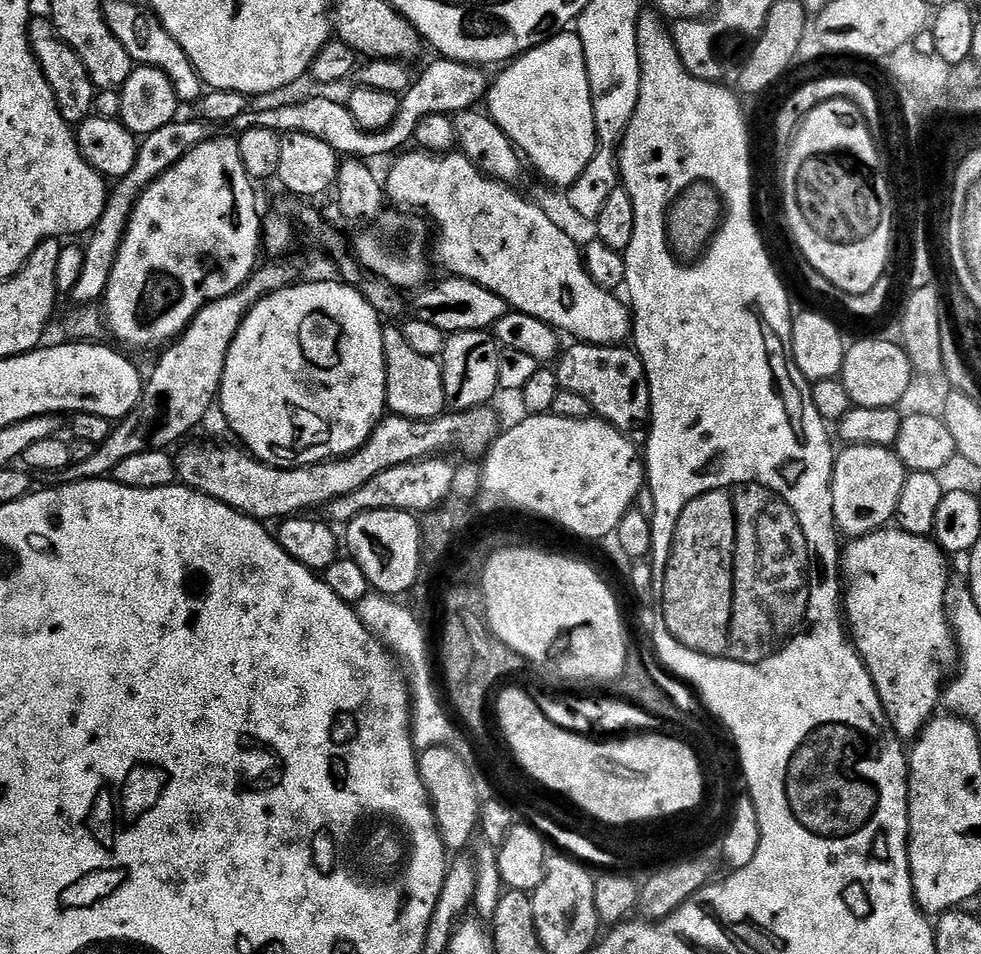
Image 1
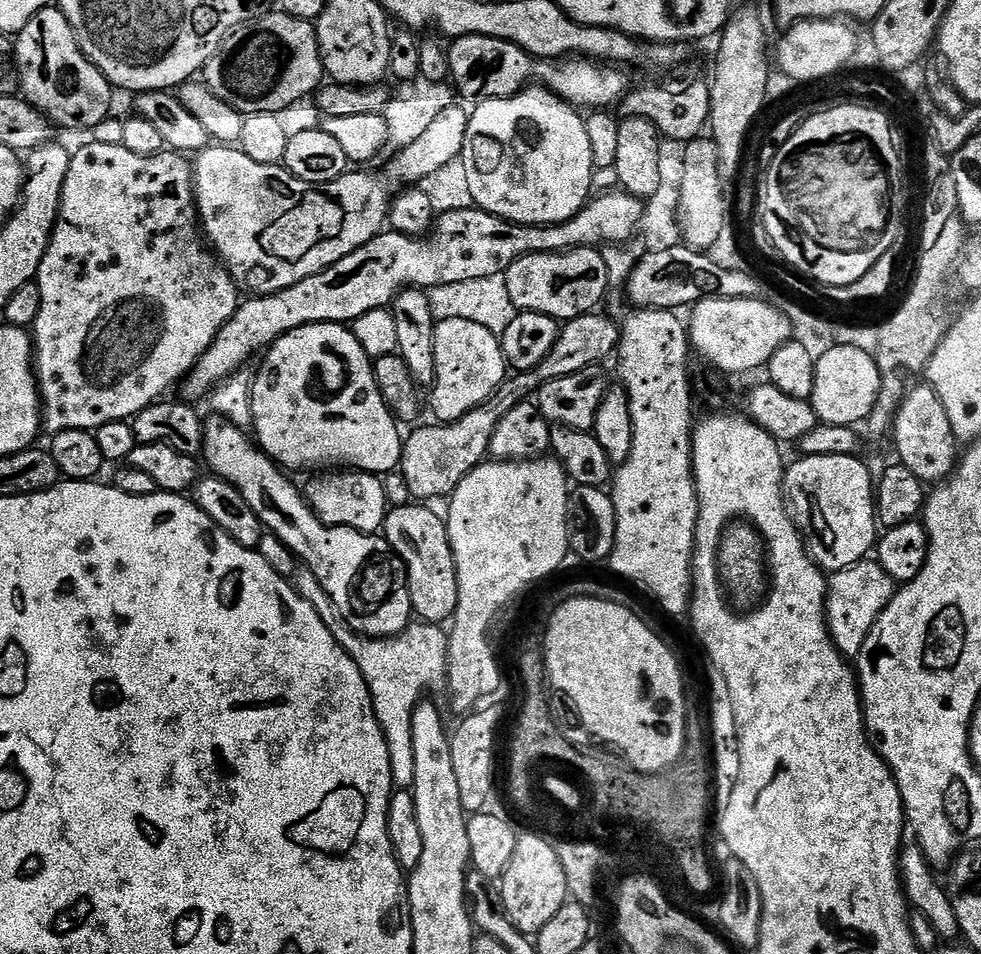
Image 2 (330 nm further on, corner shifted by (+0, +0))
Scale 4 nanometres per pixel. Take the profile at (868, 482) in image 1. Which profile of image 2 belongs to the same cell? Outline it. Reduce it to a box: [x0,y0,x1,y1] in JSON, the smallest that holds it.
[784,455,878,574]

